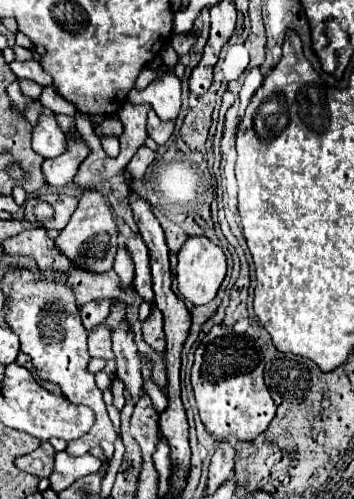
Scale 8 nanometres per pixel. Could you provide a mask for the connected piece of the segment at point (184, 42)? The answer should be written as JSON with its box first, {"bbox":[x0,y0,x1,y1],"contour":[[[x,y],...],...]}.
{"bbox":[172,34,196,58],"contour":[[[174,34],[174,38],[172,38],[172,46],[180,58],[184,58],[188,54],[188,50],[192,48],[194,42],[196,42],[196,38],[192,38],[188,34]]]}

